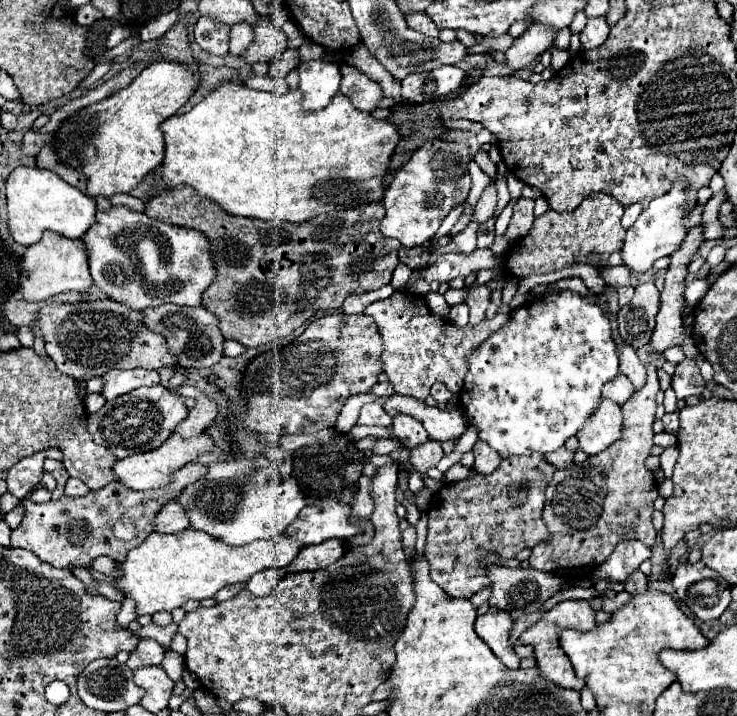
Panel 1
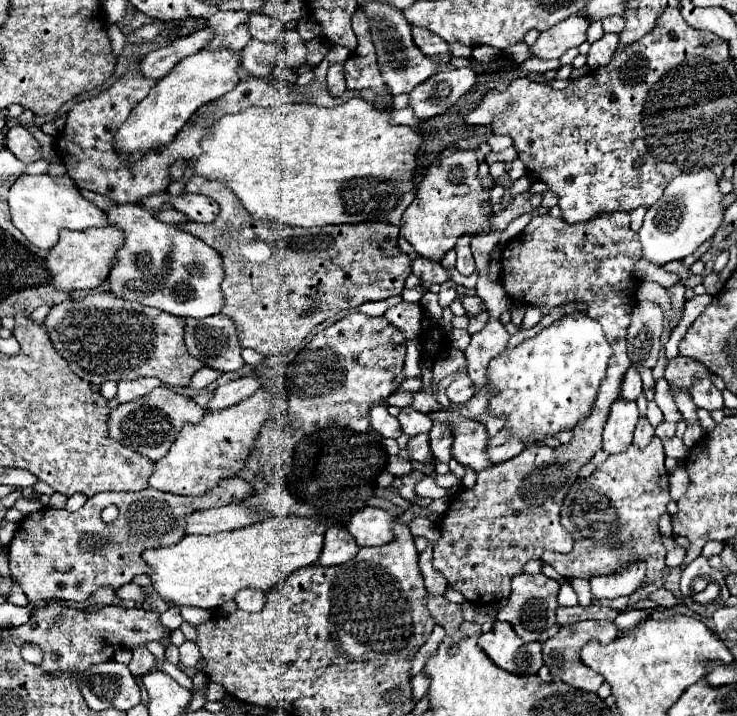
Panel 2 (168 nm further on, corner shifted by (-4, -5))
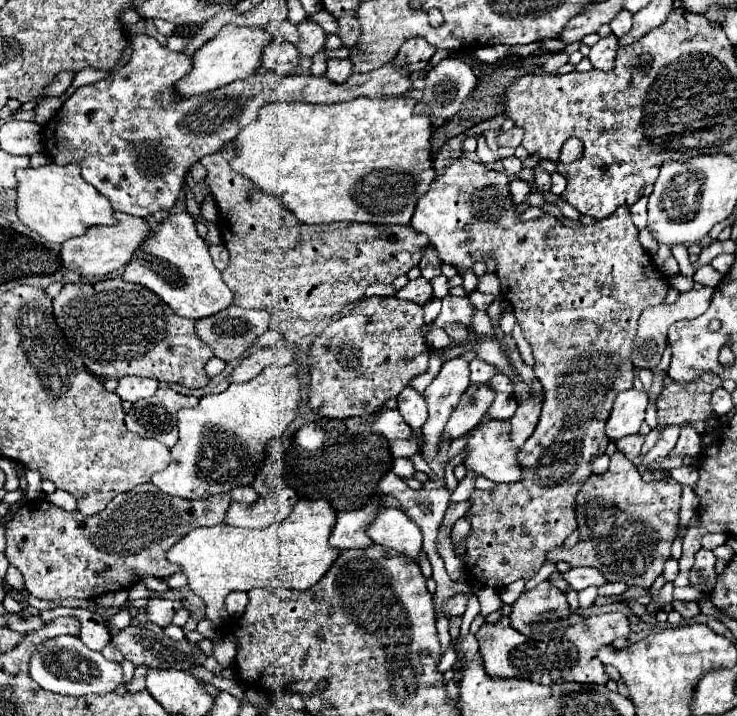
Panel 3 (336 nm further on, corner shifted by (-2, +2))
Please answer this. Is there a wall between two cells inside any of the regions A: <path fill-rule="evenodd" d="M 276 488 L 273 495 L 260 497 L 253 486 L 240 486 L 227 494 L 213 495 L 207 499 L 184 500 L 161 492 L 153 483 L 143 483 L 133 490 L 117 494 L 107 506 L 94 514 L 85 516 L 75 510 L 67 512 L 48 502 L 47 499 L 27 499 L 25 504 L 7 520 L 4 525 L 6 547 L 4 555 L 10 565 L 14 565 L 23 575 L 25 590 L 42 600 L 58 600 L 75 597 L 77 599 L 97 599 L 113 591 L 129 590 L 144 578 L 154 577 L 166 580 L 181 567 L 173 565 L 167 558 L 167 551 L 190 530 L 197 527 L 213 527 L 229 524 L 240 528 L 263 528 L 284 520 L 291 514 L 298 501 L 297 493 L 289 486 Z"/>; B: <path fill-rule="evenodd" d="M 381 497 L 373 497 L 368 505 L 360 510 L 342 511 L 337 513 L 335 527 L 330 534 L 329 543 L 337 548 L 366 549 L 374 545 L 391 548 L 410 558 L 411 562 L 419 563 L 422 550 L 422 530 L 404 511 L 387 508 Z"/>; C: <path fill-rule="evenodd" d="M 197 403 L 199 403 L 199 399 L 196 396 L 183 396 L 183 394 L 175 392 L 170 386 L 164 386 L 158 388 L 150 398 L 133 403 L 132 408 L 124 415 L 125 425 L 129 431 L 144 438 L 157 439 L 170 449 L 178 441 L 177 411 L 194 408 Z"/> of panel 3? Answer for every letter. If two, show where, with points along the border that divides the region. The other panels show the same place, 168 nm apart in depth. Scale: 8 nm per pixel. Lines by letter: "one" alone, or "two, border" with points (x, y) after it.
A: two, border (260, 497), (251, 504), (233, 502), (227, 508), (225, 514), (226, 522)
B: two, border (384, 506), (365, 527), (374, 544)
C: one

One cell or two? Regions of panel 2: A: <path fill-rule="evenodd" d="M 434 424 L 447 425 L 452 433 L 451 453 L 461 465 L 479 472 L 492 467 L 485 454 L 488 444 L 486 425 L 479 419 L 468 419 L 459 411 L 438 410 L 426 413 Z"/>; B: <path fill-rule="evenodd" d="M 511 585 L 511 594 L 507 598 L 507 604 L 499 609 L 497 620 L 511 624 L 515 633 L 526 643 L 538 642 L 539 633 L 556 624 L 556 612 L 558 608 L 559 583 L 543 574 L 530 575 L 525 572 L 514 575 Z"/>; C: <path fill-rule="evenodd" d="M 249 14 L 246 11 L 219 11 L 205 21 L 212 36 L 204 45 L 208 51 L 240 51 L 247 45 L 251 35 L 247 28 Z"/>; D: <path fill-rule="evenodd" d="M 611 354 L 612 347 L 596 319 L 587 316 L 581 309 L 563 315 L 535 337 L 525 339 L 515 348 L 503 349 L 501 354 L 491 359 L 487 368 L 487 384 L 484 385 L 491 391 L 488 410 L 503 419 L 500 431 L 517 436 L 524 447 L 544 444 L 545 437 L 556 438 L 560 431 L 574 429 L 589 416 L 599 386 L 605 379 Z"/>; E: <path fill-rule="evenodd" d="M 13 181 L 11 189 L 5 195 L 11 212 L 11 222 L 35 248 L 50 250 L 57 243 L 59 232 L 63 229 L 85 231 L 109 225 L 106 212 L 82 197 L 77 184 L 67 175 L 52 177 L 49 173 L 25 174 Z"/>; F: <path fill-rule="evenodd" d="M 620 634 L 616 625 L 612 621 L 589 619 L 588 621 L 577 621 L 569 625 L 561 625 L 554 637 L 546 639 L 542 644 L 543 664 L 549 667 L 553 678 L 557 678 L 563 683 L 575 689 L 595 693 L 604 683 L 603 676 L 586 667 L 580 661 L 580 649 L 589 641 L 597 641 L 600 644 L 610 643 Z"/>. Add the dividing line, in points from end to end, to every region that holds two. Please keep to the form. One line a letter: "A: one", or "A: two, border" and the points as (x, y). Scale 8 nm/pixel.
A: one
B: one
C: one
D: one
E: one
F: one

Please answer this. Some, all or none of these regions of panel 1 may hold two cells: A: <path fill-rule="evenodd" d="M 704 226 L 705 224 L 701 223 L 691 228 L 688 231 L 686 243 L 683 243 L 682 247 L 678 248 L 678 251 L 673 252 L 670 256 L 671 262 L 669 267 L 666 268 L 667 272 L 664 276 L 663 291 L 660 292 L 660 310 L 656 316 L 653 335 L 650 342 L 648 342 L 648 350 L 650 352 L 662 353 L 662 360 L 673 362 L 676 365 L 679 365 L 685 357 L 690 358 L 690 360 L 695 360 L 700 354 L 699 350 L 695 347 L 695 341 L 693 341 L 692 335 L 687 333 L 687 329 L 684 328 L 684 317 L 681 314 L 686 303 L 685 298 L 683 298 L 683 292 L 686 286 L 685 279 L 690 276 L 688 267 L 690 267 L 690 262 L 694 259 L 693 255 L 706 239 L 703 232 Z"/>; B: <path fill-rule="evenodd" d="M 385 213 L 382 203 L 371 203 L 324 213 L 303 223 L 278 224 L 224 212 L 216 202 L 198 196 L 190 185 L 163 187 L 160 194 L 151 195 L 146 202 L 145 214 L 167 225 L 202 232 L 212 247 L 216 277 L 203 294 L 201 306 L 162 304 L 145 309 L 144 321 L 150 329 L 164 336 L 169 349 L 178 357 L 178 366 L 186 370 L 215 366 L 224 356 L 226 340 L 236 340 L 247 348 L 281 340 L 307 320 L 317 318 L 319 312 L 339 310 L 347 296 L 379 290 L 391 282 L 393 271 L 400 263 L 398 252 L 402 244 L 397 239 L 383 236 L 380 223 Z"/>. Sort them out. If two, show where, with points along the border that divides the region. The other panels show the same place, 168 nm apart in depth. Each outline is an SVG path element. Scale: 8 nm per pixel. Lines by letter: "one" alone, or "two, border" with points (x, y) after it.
A: two, border (662, 353), (668, 347), (678, 346), (686, 356)
B: two, border (201, 305), (204, 305), (218, 319), (218, 327), (226, 339)

